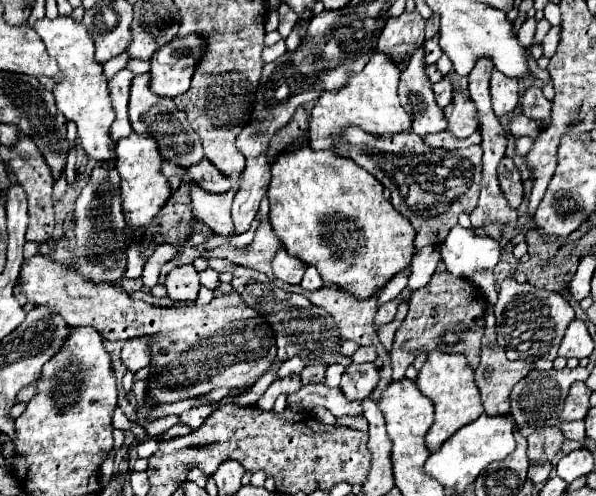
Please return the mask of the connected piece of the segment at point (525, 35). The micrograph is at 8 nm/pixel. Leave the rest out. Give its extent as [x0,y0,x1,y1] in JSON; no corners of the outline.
[518,17,536,47]

